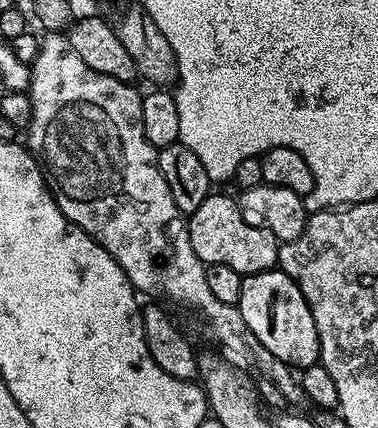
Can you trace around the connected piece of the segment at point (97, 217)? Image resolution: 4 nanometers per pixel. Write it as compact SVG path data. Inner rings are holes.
M49 31L41 37L39 55L35 55L33 60L27 90L33 108L27 130L27 148L41 166L59 211L63 211L68 221L78 225L108 251L111 259L123 267L138 294L154 293L157 297L166 297L177 305L194 309L213 328L218 343L230 353L226 353L230 358L238 362L246 361L241 363L254 374L261 373L257 375L275 383L275 387L283 391L283 399L290 406L300 406L297 404L304 402L306 395L300 380L296 376L293 378L294 370L283 363L283 359L271 355L271 351L267 351L267 347L255 339L255 331L243 323L243 315L235 305L215 299L215 294L211 292L207 283L206 264L195 255L195 247L191 247L186 214L175 207L175 199L171 199L171 187L167 187L167 179L163 179L157 166L158 150L147 139L147 131L143 131L142 94L137 93L136 87L136 84L121 82L87 67L70 47L64 32Z

